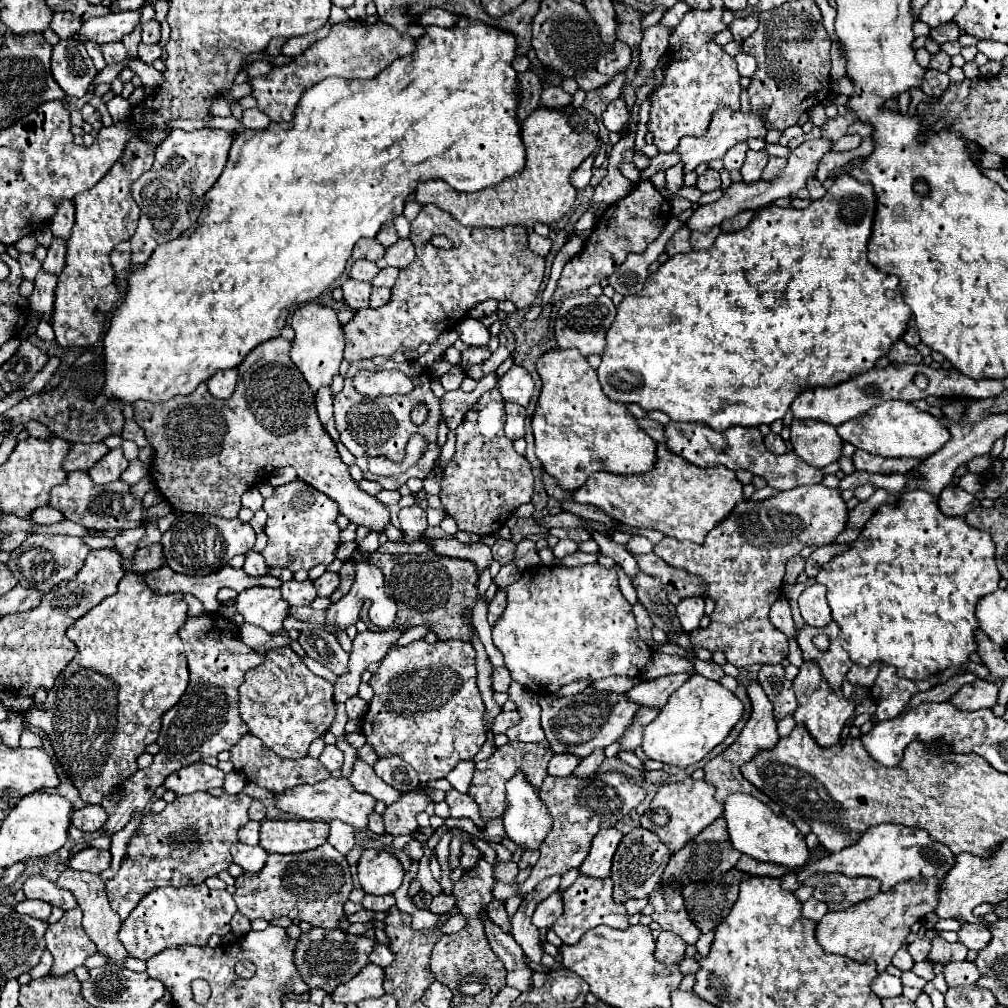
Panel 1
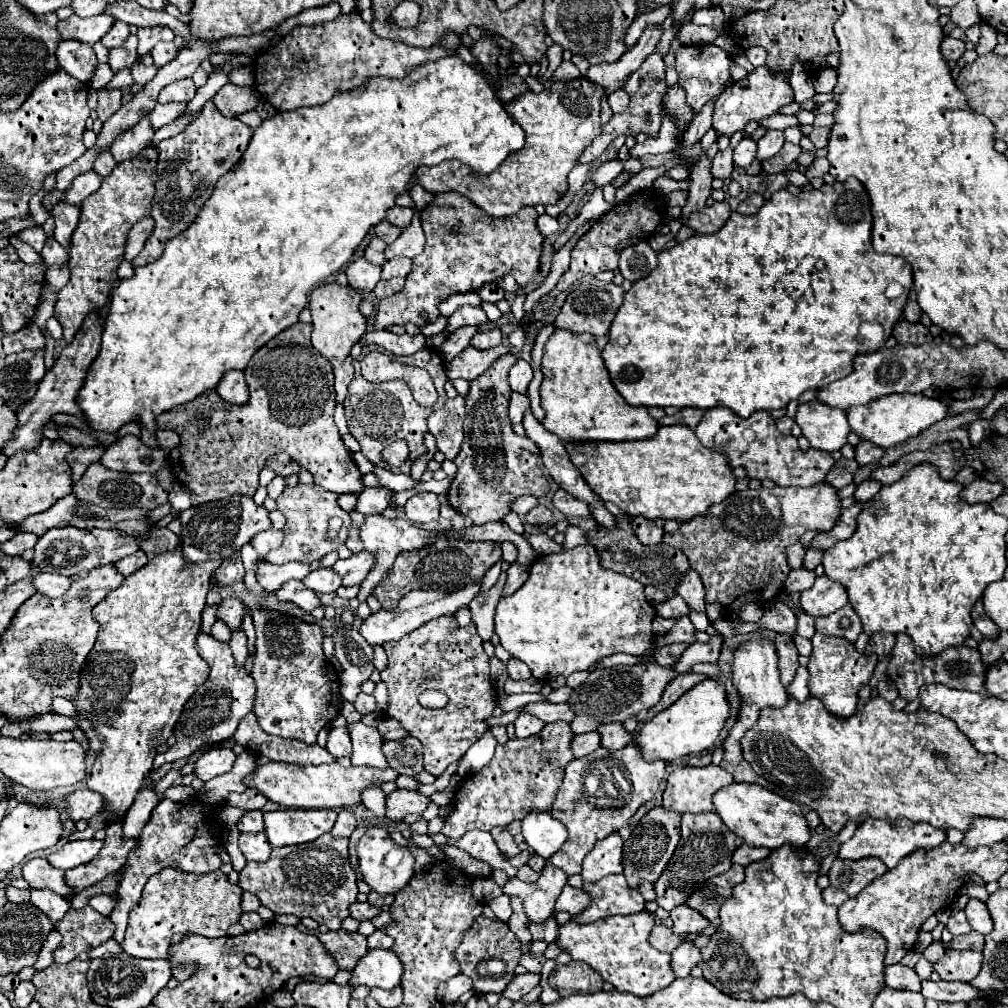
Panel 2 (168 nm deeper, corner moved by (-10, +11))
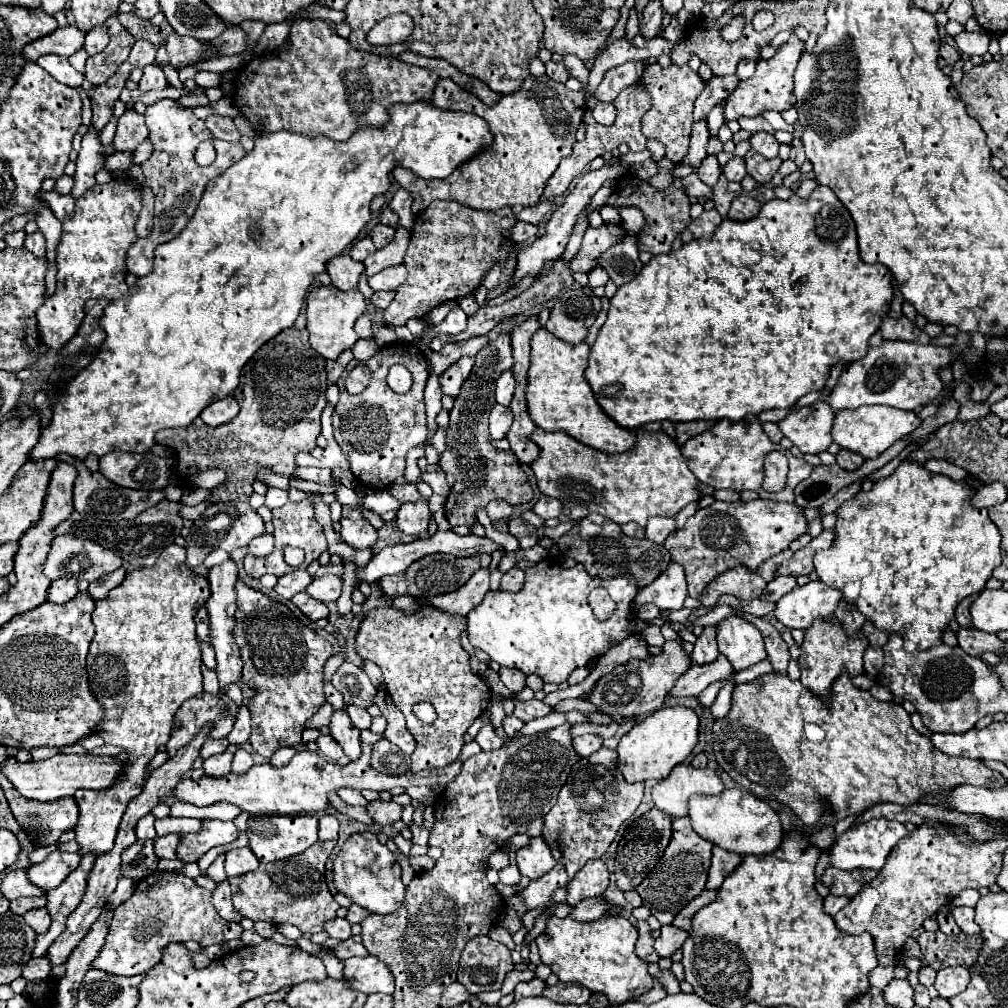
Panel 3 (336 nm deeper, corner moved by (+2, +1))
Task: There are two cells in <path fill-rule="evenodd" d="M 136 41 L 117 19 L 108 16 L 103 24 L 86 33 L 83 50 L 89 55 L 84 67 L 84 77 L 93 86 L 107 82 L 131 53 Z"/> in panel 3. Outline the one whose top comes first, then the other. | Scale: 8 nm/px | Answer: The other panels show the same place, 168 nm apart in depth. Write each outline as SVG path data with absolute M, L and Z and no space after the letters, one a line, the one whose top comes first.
M117 15L108 16L104 24L110 37L109 45L103 52L87 58L84 67L85 80L93 86L107 82L117 72L119 66L127 60L136 41L135 37L121 26Z
M99 24L86 33L85 45L83 45L82 49L91 57L103 52L109 45L109 41L110 37L106 24Z

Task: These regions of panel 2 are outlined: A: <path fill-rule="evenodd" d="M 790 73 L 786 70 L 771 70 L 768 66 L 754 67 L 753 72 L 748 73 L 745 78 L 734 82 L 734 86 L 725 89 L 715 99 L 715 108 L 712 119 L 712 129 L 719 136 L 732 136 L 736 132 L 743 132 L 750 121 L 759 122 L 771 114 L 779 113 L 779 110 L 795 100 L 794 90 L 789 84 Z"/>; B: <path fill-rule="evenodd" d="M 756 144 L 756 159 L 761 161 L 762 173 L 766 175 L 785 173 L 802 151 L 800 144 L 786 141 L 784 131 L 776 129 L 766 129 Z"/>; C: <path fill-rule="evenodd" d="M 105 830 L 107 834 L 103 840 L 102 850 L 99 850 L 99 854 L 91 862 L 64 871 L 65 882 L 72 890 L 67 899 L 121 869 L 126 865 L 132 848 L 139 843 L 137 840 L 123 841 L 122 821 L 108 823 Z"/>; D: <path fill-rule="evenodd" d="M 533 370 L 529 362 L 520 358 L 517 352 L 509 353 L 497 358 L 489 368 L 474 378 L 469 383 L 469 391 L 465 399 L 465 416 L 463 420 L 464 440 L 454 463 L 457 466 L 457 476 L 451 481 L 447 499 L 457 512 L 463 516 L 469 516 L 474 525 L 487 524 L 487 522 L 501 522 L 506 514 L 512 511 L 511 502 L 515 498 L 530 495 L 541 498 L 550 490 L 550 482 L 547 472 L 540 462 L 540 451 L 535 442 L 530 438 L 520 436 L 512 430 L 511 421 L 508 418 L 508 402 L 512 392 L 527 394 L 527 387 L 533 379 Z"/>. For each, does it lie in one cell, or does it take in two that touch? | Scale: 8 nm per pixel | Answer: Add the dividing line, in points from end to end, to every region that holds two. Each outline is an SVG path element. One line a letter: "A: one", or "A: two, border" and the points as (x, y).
A: one
B: two, border (785, 140), (773, 156), (761, 162)
C: one
D: two, border (519, 356), (507, 372), (508, 385), (512, 391)

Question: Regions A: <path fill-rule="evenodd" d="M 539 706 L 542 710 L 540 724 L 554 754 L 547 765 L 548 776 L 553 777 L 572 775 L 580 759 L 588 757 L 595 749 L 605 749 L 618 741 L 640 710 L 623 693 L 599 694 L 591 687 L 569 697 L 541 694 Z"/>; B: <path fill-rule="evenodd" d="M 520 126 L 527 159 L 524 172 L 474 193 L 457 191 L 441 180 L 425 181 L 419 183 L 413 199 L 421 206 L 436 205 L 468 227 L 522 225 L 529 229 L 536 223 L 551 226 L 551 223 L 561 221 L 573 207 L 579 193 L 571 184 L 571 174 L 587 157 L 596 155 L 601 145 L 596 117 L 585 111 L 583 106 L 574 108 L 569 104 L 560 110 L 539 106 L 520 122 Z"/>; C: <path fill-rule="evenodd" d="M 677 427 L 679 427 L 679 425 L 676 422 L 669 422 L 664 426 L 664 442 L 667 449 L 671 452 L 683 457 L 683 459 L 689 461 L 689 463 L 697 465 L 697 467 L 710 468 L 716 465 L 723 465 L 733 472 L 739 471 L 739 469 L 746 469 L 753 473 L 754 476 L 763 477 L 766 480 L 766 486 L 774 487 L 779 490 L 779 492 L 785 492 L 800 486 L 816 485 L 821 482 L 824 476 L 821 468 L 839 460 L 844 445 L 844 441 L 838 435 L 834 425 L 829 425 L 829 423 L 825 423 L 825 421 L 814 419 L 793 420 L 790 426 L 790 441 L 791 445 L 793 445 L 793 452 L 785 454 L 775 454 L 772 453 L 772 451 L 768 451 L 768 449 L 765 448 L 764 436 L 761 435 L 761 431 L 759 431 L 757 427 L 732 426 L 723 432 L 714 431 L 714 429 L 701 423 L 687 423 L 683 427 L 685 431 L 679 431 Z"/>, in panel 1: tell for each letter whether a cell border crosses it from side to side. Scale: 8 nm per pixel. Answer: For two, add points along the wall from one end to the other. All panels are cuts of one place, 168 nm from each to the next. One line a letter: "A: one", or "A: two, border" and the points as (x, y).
A: two, border (554, 754), (569, 752), (580, 758)
B: one
C: two, border (793, 452), (806, 463), (820, 470)

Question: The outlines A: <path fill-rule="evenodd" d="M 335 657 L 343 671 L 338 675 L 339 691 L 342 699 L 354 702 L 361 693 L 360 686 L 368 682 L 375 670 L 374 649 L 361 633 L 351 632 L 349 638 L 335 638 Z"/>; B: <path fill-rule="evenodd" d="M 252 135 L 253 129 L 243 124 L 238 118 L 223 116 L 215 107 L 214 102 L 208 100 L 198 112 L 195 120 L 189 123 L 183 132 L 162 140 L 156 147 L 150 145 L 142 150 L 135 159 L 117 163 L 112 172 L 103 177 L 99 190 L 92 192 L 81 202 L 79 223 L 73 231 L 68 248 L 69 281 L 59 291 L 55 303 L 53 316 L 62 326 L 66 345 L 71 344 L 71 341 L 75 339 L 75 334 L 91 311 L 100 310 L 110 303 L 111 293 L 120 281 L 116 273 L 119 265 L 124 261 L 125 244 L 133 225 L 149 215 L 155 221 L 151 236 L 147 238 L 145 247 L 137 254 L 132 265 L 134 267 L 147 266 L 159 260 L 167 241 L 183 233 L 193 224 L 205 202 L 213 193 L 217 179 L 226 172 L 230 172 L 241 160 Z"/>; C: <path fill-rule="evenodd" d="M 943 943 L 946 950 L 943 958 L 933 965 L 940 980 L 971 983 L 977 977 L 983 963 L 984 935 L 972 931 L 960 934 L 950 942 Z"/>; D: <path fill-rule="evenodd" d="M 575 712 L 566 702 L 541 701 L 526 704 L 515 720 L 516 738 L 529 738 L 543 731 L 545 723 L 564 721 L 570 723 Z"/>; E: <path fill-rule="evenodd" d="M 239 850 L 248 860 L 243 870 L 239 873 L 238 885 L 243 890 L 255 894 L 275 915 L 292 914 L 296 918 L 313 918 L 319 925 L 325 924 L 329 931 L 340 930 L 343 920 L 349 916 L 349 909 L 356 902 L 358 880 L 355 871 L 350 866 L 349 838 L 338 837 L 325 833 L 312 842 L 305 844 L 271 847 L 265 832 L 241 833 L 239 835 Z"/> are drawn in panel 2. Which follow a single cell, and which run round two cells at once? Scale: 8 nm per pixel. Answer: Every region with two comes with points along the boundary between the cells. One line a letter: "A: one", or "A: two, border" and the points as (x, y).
A: one
B: two, border (156, 147), (155, 191), (152, 197), (150, 214)
C: two, border (946, 950), (973, 949), (981, 952)
D: two, border (522, 711), (530, 712), (546, 722)
E: two, border (272, 847), (269, 856), (265, 860), (248, 861)

